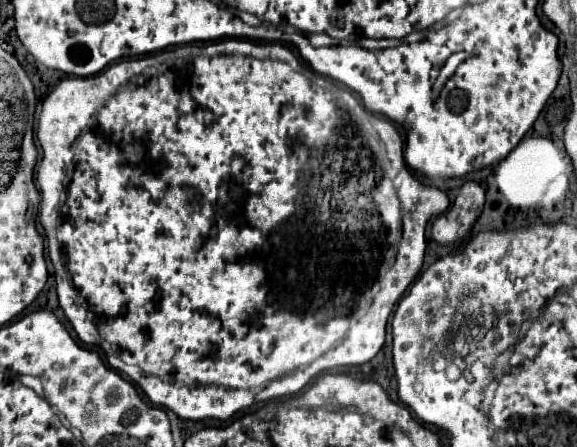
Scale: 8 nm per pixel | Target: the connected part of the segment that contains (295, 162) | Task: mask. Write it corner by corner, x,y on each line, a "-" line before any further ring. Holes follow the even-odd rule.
225,40
203,46
189,44
147,58
121,60
89,78
67,78
43,102
37,130
43,148
37,170
41,188
39,218
47,232
59,304
77,336
85,344
101,346
109,367
125,372
137,382
153,404
165,406
185,420
229,420
255,402
303,390
325,370
369,362
385,344
387,320
393,306
421,272
429,220
443,214
449,206
449,200
441,190
421,184
409,172
403,160
403,140
394,123
367,111
352,92
335,88
335,82
319,78
303,66
305,64
281,44
259,44
249,40
-
155,64
171,64
171,68
159,72
159,76
167,76
167,84
127,84
127,80
139,80
139,76
143,76
147,68
155,68
-
389,166
393,166
391,178
387,174
-
385,178
393,180
399,202
377,202
-
257,298
261,300
261,308
255,308

